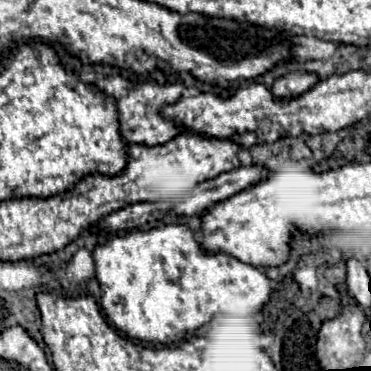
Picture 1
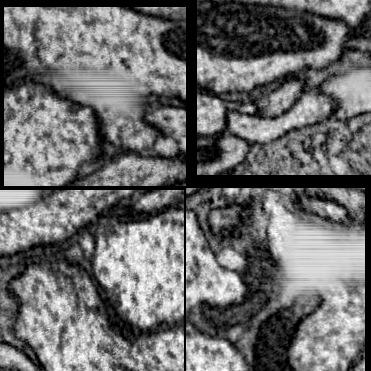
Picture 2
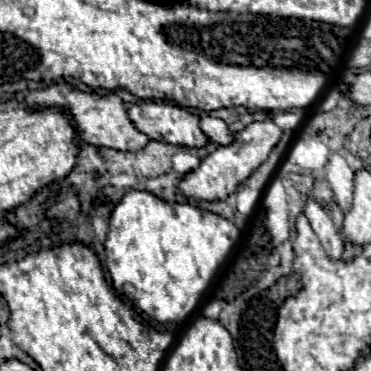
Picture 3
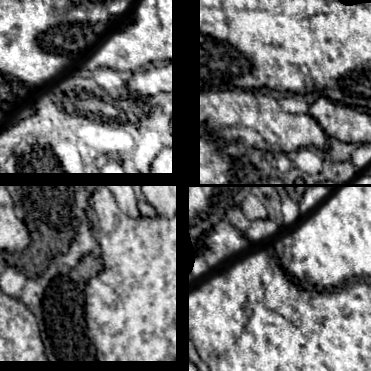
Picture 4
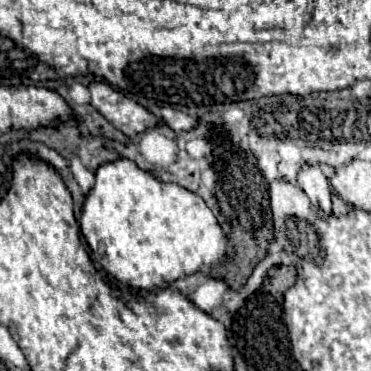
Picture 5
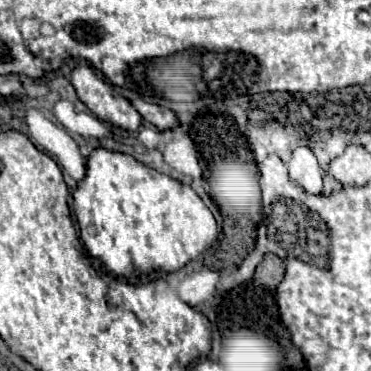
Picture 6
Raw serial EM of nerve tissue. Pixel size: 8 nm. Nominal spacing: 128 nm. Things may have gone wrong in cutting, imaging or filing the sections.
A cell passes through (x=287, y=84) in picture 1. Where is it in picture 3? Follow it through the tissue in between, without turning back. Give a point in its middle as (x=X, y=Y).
(x=221, y=173)

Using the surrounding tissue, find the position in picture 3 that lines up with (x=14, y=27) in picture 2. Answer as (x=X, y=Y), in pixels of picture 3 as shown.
(x=9, y=20)

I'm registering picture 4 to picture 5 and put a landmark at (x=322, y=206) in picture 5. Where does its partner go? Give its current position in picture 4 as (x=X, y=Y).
(x=122, y=190)

